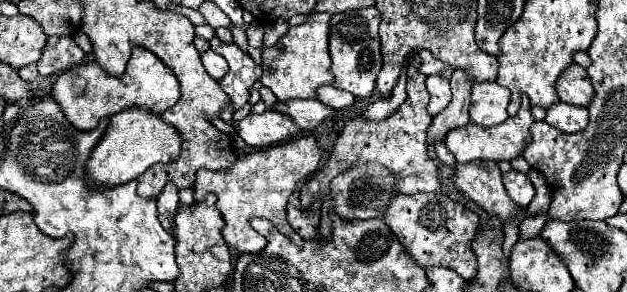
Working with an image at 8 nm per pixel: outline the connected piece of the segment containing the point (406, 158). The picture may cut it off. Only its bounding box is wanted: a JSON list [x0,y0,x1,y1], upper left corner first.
[301,56,439,208]

